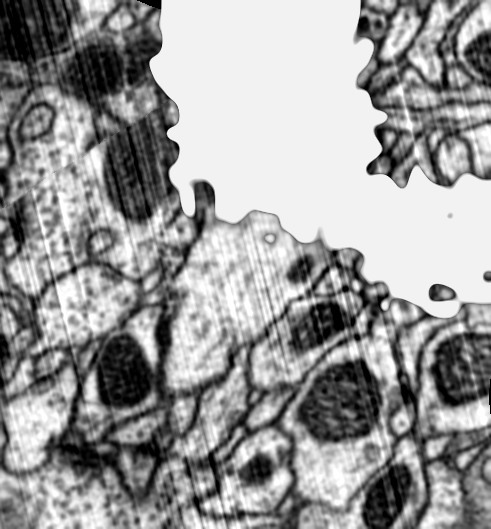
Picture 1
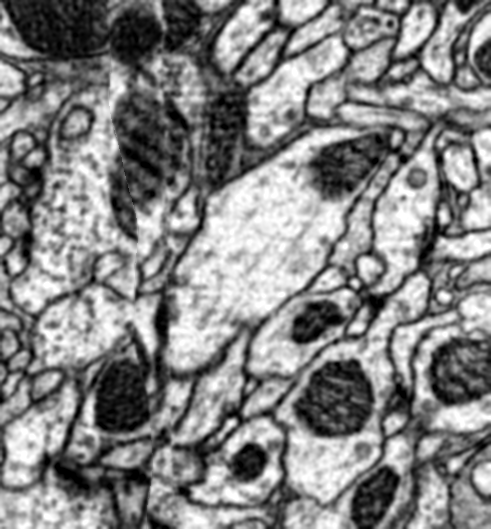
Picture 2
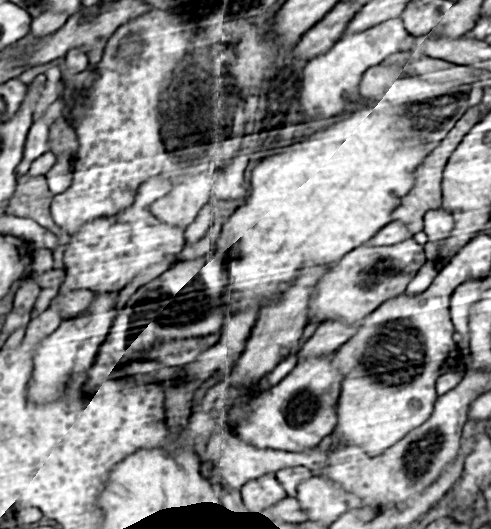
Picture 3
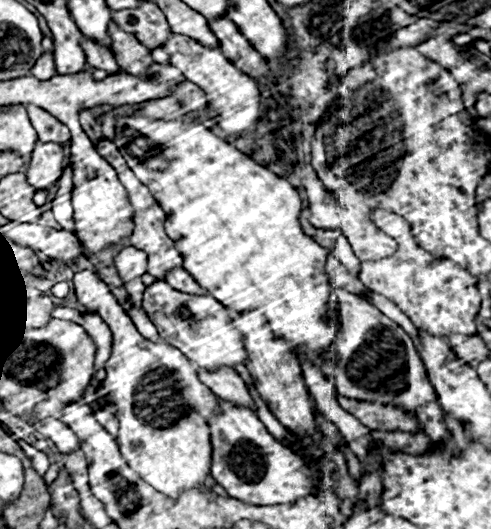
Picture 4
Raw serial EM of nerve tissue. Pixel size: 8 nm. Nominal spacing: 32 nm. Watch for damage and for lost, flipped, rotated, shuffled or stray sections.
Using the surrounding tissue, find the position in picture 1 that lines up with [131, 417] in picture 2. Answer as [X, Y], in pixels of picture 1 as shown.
[133, 391]

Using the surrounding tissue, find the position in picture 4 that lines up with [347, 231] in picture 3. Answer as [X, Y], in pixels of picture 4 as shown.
[222, 280]

